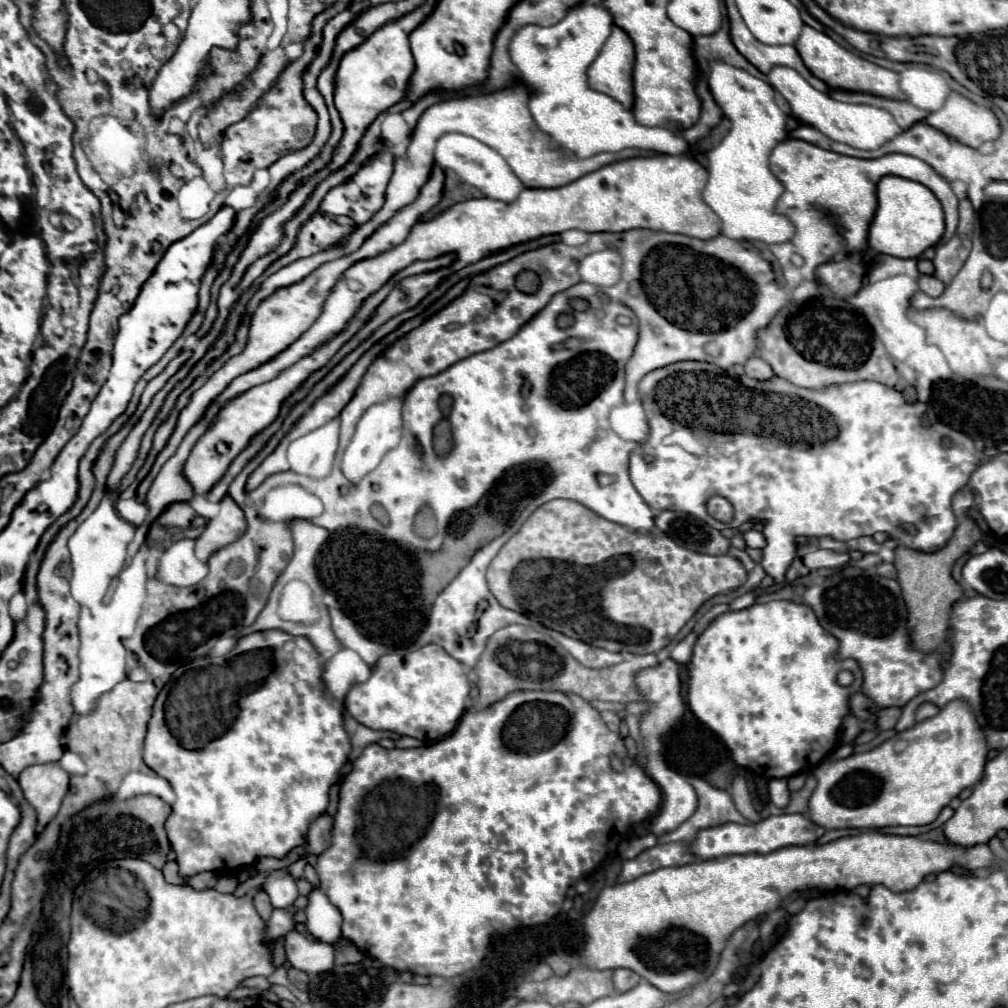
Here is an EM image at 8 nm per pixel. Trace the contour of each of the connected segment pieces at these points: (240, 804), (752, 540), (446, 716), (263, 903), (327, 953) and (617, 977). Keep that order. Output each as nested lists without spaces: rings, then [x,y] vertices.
[[[262,630],[240,638],[230,656],[250,648],[270,648],[274,652],[272,676],[264,678],[256,690],[240,697],[240,720],[210,742],[204,752],[182,752],[182,746],[168,729],[164,703],[170,684],[160,692],[152,708],[144,742],[144,762],[158,776],[166,778],[176,794],[172,814],[166,818],[164,826],[170,846],[176,852],[182,878],[200,872],[232,876],[258,858],[286,858],[292,848],[304,846],[310,824],[326,812],[330,788],[338,782],[340,770],[352,752],[350,736],[344,728],[344,704],[336,698],[326,698],[322,656],[312,642],[306,636],[292,636],[282,630]]]
[[[748,530],[744,534],[744,542],[748,548],[764,548],[766,546],[766,538],[758,530]]]
[[[428,644],[420,650],[408,652],[408,654],[384,654],[374,666],[372,666],[372,676],[362,682],[354,684],[348,694],[346,694],[346,712],[360,724],[372,728],[372,730],[388,730],[396,732],[400,736],[412,736],[418,740],[440,740],[448,736],[460,716],[464,714],[464,702],[468,698],[470,684],[468,678],[462,670],[462,664],[454,660],[446,650],[442,650],[436,644]]]
[[[260,890],[256,896],[254,896],[254,908],[256,908],[256,912],[260,914],[260,918],[266,922],[268,918],[270,918],[270,914],[272,914],[272,904],[270,904],[270,900],[268,900],[268,894],[264,892],[264,890]]]
[[[294,928],[284,936],[284,950],[286,960],[294,968],[308,974],[328,972],[334,966],[334,952],[330,944],[320,942],[316,938],[308,938]]]
[[[626,968],[614,970],[614,988],[616,988],[616,992],[626,992],[626,990],[634,988],[638,982],[640,982],[640,976],[636,976],[636,972],[628,972]]]

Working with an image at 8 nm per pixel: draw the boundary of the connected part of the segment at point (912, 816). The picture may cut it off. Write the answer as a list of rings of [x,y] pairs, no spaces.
[[[952,700],[948,702],[936,716],[924,720],[924,722],[918,722],[914,728],[910,730],[904,730],[904,732],[898,732],[894,738],[886,740],[884,744],[876,746],[874,750],[868,750],[868,752],[862,752],[862,754],[852,754],[844,760],[836,760],[836,762],[822,762],[816,770],[814,770],[814,776],[818,780],[818,786],[810,798],[810,818],[816,820],[816,824],[820,824],[822,828],[826,830],[834,830],[834,828],[858,828],[858,830],[876,830],[876,828],[888,828],[888,826],[924,826],[924,824],[932,824],[940,810],[946,808],[950,804],[952,798],[956,798],[964,788],[970,788],[974,786],[976,782],[980,782],[984,778],[984,766],[988,762],[988,742],[986,742],[986,734],[982,732],[978,720],[976,720],[976,714],[972,710],[972,706],[966,702],[966,700]]]

